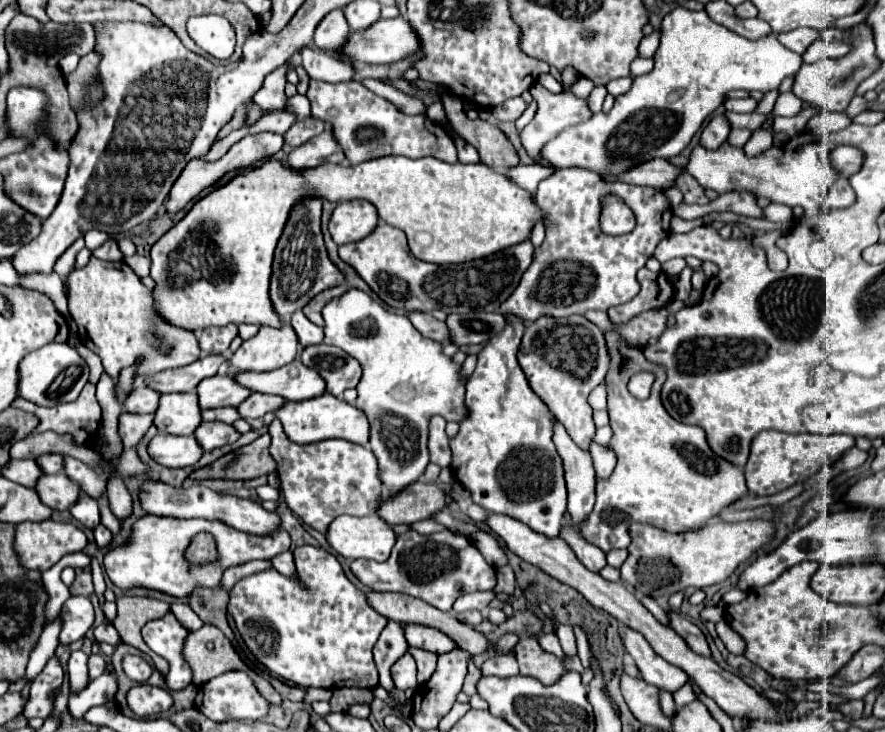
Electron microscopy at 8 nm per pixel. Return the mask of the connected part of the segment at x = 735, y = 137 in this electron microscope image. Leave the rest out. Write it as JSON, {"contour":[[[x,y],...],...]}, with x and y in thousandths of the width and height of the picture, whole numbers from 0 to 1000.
{"contour":[[[827,176],[825,184],[823,184],[823,195],[832,198],[832,201],[838,201],[847,190],[847,184],[850,182],[845,176]]]}

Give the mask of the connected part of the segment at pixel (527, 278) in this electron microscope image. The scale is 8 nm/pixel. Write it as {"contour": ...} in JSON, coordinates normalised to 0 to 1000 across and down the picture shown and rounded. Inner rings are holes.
{"contour":[[[631,231],[626,239],[615,245],[606,261],[606,277],[617,288],[617,299],[621,299],[621,310],[617,310],[615,332],[603,343],[603,357],[597,370],[590,376],[583,398],[565,417],[563,428],[583,430],[592,439],[606,439],[612,430],[619,433],[644,433],[660,430],[662,425],[687,425],[689,419],[703,417],[712,411],[721,400],[719,373],[728,365],[728,359],[737,351],[741,335],[757,318],[757,296],[759,286],[748,261],[739,255],[716,255],[703,247],[682,247],[678,239],[658,231]],[[685,264],[694,264],[701,269],[716,291],[719,310],[705,321],[685,321],[678,313],[678,291],[680,291],[680,269]]]}

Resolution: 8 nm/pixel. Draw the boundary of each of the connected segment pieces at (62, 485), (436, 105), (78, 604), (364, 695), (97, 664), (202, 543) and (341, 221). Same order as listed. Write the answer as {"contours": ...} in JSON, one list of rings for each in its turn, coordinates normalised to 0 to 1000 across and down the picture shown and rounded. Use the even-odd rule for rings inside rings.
{"contours":[[[[63,646],[63,649],[50,649],[47,654],[43,654],[43,665],[41,665],[47,687],[52,687],[54,693],[63,695],[63,698],[75,698],[79,695],[93,668],[88,660],[79,657],[75,646]]],[[[490,138],[488,143],[484,143],[481,149],[481,157],[493,165],[493,168],[502,168],[504,165],[504,157],[502,157],[502,143],[497,138]]],[[[79,816],[70,827],[70,865],[68,878],[84,878],[97,867],[97,862],[106,854],[106,832],[97,816]]],[[[386,939],[375,947],[373,963],[375,971],[391,971],[398,960],[420,960],[423,947],[420,941],[405,941],[405,939]]],[[[102,895],[102,928],[108,928],[120,917],[120,903],[113,895]]],[[[233,728],[228,731],[221,731],[219,734],[219,742],[215,745],[215,753],[212,753],[212,764],[219,766],[219,769],[231,769],[231,766],[240,766],[242,764],[242,736]]],[[[414,272],[386,275],[380,280],[373,299],[373,321],[382,335],[407,329],[427,307],[427,288]]]]}

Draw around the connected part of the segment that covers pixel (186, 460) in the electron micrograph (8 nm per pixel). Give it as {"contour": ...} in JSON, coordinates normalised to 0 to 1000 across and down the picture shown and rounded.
{"contour":[[[176,594],[167,608],[167,619],[185,638],[212,638],[224,633],[231,613],[219,597],[203,594]]]}

